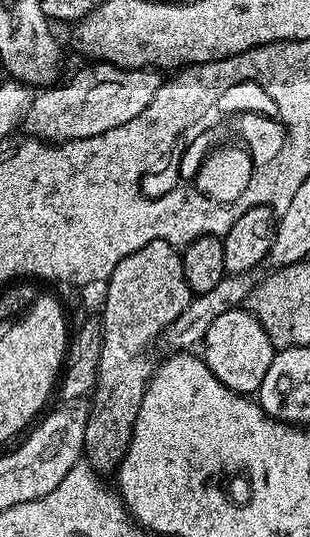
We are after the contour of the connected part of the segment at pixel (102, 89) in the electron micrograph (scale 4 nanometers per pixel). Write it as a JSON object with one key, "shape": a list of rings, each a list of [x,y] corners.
{"shape":[[[111,62],[84,65],[88,66],[82,67],[68,83],[65,81],[35,95],[23,125],[31,137],[59,144],[110,132],[110,128],[118,128],[118,124],[126,124],[126,120],[142,116],[142,112],[146,112],[146,104],[154,100],[154,94],[162,83],[161,71],[155,68],[131,70],[114,66]]]}

